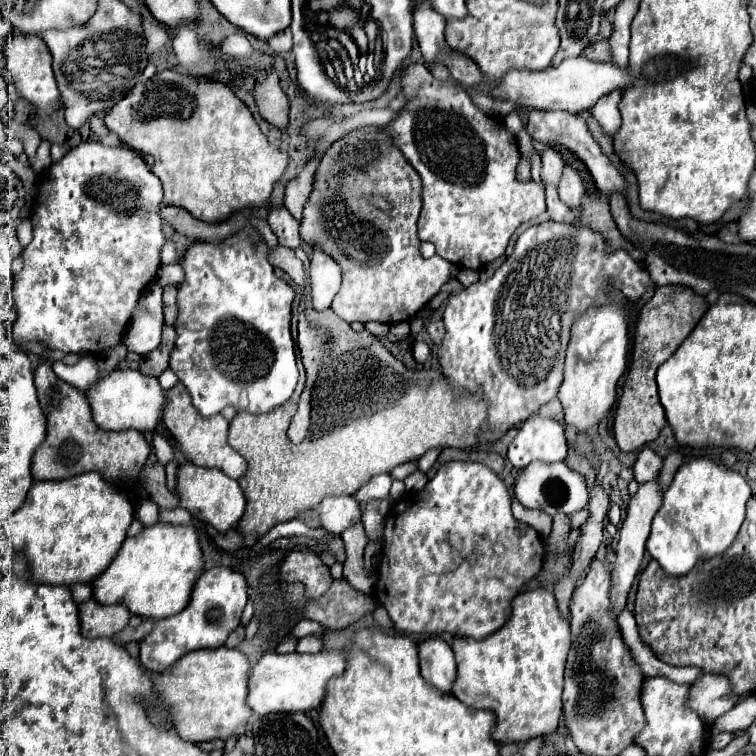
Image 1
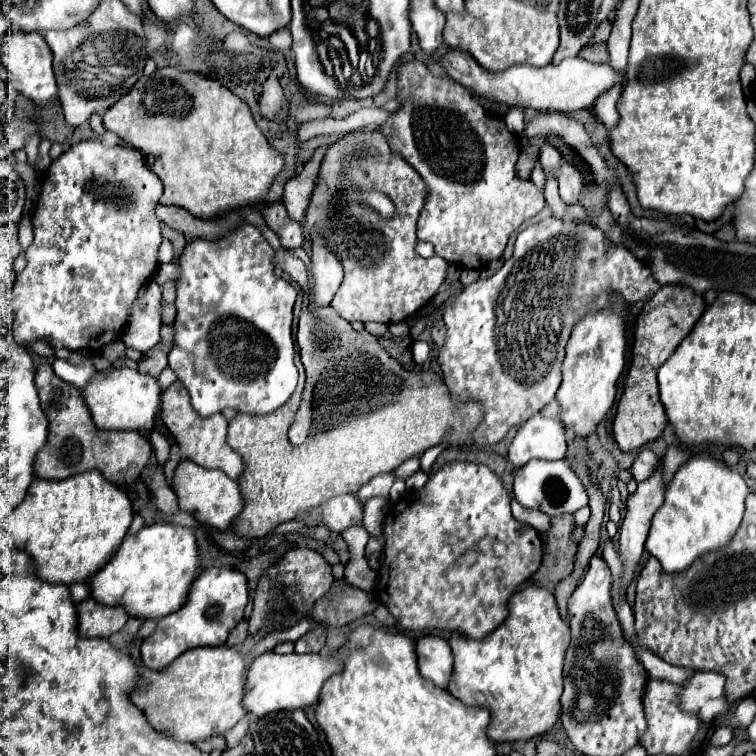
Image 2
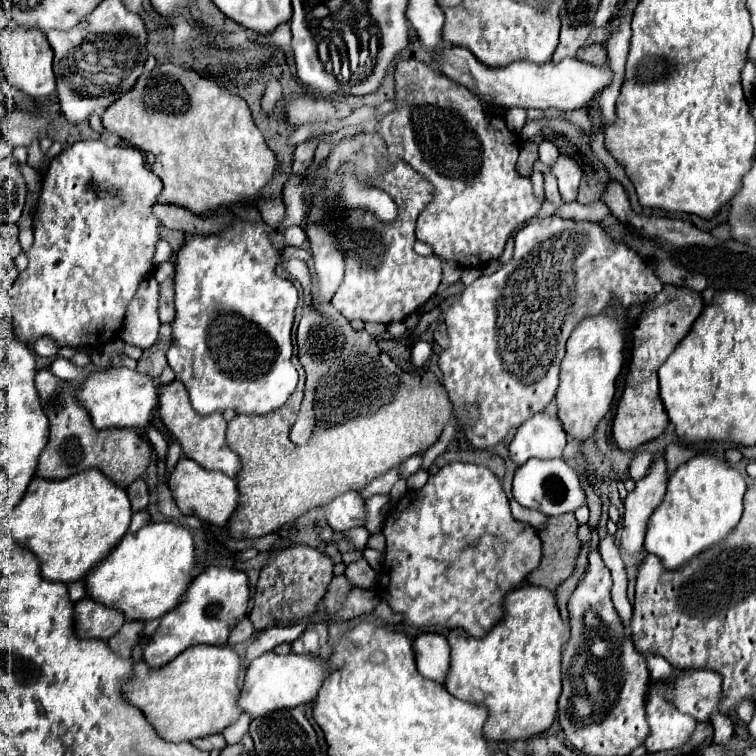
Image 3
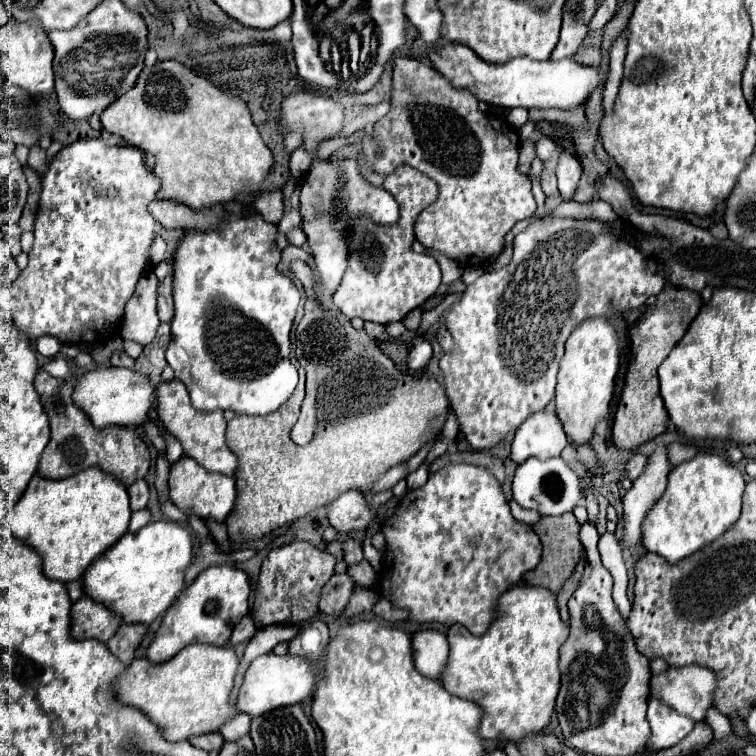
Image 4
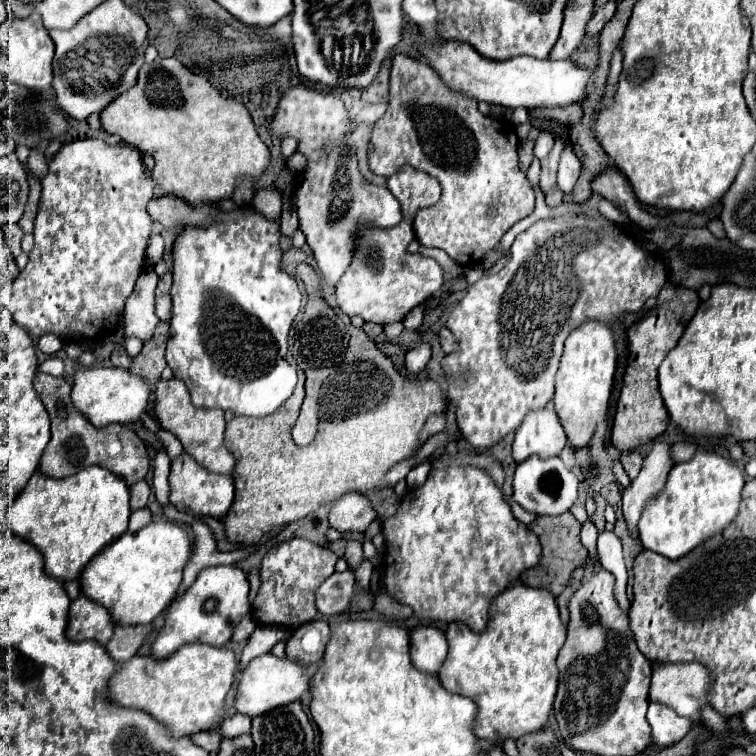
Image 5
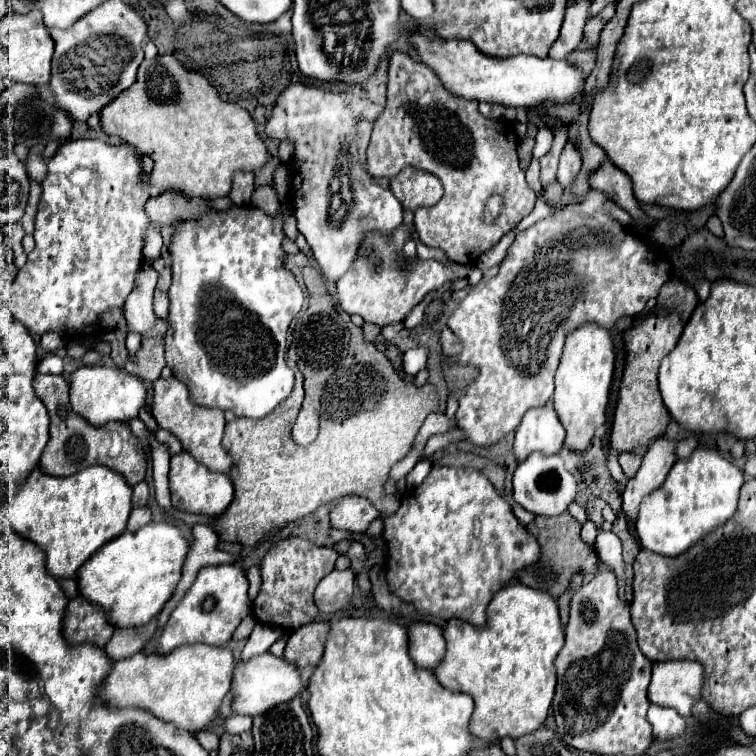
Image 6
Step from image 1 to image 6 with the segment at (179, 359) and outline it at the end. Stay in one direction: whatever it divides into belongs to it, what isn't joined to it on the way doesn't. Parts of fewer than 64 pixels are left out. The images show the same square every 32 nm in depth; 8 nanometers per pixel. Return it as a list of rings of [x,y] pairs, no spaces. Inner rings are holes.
[[[232,206],[226,212],[208,212],[202,220],[198,222],[184,222],[178,224],[172,244],[170,244],[170,256],[172,256],[172,286],[170,286],[170,318],[168,318],[168,336],[166,336],[166,362],[174,374],[176,380],[184,382],[190,400],[196,406],[206,406],[206,408],[220,408],[220,410],[232,410],[236,416],[248,416],[248,418],[264,418],[274,408],[284,402],[294,388],[294,370],[286,364],[286,336],[290,322],[302,308],[304,294],[292,276],[292,272],[286,270],[284,266],[284,250],[282,250],[282,212],[278,216],[266,216],[258,208],[240,208]]]

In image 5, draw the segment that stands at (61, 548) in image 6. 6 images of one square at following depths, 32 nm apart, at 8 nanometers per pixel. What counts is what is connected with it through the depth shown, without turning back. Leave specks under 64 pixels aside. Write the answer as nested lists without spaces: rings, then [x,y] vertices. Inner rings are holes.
[[[90,466],[68,478],[48,478],[40,472],[28,480],[6,514],[16,536],[36,546],[44,556],[44,572],[60,582],[76,580],[86,564],[120,538],[128,528],[130,492],[112,472]]]

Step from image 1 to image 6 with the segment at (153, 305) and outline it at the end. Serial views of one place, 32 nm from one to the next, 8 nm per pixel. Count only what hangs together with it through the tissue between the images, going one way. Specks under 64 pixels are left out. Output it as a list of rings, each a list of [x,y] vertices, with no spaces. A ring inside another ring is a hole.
[[[144,264],[136,276],[134,290],[130,292],[124,304],[124,318],[128,324],[128,334],[136,332],[140,336],[146,336],[154,328],[158,320],[152,308],[156,280],[158,280],[158,272],[150,264]]]

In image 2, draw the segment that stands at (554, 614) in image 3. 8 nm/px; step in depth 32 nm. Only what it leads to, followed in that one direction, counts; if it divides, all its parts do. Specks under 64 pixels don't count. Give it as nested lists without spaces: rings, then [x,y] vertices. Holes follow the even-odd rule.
[[[528,586],[516,592],[510,600],[510,616],[500,628],[482,640],[472,640],[460,636],[458,632],[450,636],[450,646],[454,654],[454,674],[448,692],[460,702],[476,708],[488,708],[492,712],[492,724],[488,736],[494,742],[520,742],[534,736],[550,732],[560,720],[560,696],[562,696],[562,668],[564,654],[570,646],[570,626],[560,618],[554,594],[540,586]]]

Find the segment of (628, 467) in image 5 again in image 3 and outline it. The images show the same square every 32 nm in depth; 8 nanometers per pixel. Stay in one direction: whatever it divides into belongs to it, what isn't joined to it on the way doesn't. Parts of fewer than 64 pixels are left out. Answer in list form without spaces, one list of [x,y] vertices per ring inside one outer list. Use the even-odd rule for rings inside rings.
[[[638,452],[638,454],[634,456],[630,468],[628,468],[630,478],[632,478],[632,480],[642,480],[642,478],[648,474],[652,462],[654,462],[654,454],[652,454],[652,452]]]

